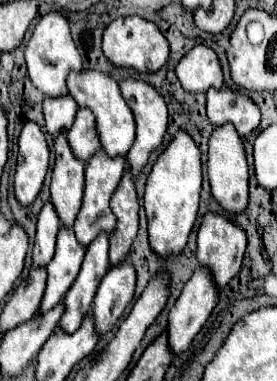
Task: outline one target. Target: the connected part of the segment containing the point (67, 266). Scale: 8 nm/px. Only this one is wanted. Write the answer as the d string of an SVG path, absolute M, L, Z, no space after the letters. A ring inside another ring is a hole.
M65 226L59 228L57 248L51 262L47 264L47 272L49 272L47 290L39 312L45 312L47 308L53 308L63 300L63 296L67 294L67 290L71 288L73 280L81 270L85 250L87 248L77 242L73 228L65 228Z

